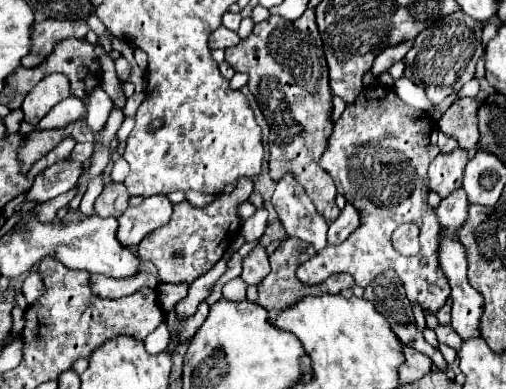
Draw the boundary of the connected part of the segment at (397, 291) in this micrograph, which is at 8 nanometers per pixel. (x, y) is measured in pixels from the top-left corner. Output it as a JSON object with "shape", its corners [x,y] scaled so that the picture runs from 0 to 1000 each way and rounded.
{"shape":[[[763,697],[763,702],[747,707],[723,738],[719,769],[735,774],[747,789],[747,799],[767,820],[767,830],[775,835],[775,846],[783,851],[787,871],[798,887],[842,907],[870,954],[877,954],[877,959],[885,954],[885,933],[877,928],[870,897],[854,892],[834,866],[834,856],[822,846],[822,825],[818,825],[818,810],[814,810],[814,784],[810,784],[802,753],[798,753],[794,722],[787,717],[787,707],[779,707],[779,697]]]}

